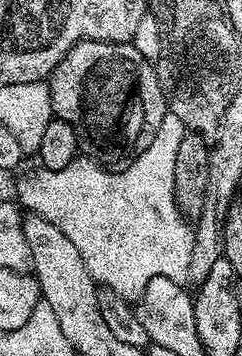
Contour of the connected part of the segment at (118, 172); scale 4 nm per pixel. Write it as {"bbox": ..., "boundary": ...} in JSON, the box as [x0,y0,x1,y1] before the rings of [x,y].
{"bbox":[16,112,195,304],"boundary":[[[166,112],[163,116],[163,124],[159,124],[159,132],[155,132],[155,140],[151,140],[151,144],[147,144],[145,151],[132,159],[124,168],[106,168],[100,162],[94,162],[91,158],[78,156],[74,158],[71,164],[67,164],[67,168],[59,168],[58,170],[37,168],[34,174],[25,174],[17,182],[16,201],[28,213],[38,214],[43,216],[45,220],[51,220],[51,224],[55,224],[55,228],[59,228],[59,232],[63,232],[63,236],[67,236],[67,240],[71,240],[71,244],[75,244],[75,248],[79,248],[79,256],[83,256],[83,264],[87,264],[87,272],[91,272],[93,281],[97,283],[98,287],[115,292],[130,304],[140,302],[147,284],[151,280],[155,280],[155,276],[167,276],[167,280],[175,280],[180,283],[184,283],[187,279],[186,263],[189,260],[189,239],[192,238],[195,230],[190,223],[181,219],[181,213],[177,210],[175,196],[173,195],[173,189],[175,188],[175,155],[179,153],[179,144],[182,141],[182,123],[178,116]]]}

